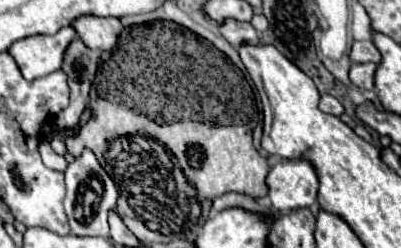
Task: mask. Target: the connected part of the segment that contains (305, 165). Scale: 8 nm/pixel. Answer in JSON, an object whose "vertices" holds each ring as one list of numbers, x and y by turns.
{"vertices":[[281,160,271,168,267,186,277,212,309,208,317,202,319,180,309,160]]}

